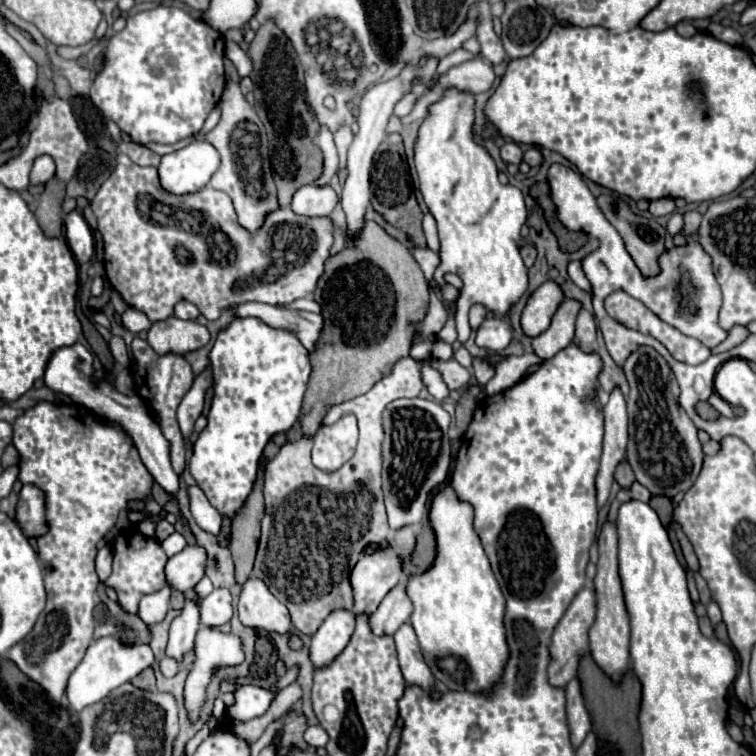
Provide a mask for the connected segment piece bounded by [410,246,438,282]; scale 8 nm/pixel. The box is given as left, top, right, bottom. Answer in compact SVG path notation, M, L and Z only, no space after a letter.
M414 246L410 252L412 252L412 256L416 258L416 262L420 264L420 268L422 268L422 272L424 272L424 276L428 278L428 282L432 282L434 270L436 270L436 266L438 266L438 256L436 256L430 248L420 248L420 246Z

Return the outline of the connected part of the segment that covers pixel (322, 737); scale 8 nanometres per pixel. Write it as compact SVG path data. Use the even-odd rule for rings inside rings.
M308 726L308 728L304 730L304 740L306 740L308 746L318 748L318 746L326 746L328 734L326 734L320 726Z

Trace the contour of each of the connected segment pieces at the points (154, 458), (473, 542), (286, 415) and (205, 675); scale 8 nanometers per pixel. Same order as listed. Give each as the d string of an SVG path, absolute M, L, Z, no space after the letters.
M76 342L72 346L58 348L52 354L52 358L46 364L44 384L54 392L62 392L62 394L70 396L76 404L82 404L82 406L90 408L94 414L122 424L124 430L132 436L132 440L136 444L136 450L138 450L144 466L152 474L154 482L158 482L170 498L178 500L178 476L170 466L168 440L162 436L160 426L156 424L156 420L152 420L152 416L148 414L146 402L140 396L124 396L124 394L120 394L110 382L96 380L92 376L92 372L94 372L92 370L92 354L86 350L86 346Z
M446 482L438 492L434 492L432 500L430 500L430 514L428 514L428 520L430 520L430 526L434 530L434 536L436 536L436 558L434 558L434 564L420 576L412 576L408 580L408 586L406 586L406 594L408 598L412 600L414 604L414 612L410 616L410 624L412 628L416 630L416 636L418 636L418 642L420 642L420 650L424 654L424 660L428 664L428 668L432 670L434 678L442 680L446 684L446 688L450 690L468 690L468 692L488 692L488 688L500 678L502 674L502 668L504 668L504 662L508 658L508 644L506 644L506 630L504 630L504 596L500 592L500 586L492 574L492 568L490 568L490 562L488 562L488 556L484 554L484 546L480 542L480 536L476 534L474 526L472 526L472 506L468 506L468 502L460 502L460 498L456 498L456 492L452 490L450 482Z
M234 318L224 330L218 332L214 346L208 354L208 366L212 370L212 406L208 414L208 426L200 432L190 458L190 474L206 494L208 502L226 518L234 518L244 506L248 494L254 490L258 476L258 462L272 436L288 432L300 416L302 398L310 378L310 352L302 346L292 330L272 328L260 318Z
M202 626L198 630L198 636L196 636L196 660L190 664L190 676L186 680L186 690L184 690L184 696L186 696L186 708L190 712L190 718L192 720L198 720L198 708L200 708L200 702L204 700L204 688L206 684L210 682L212 678L212 672L214 668L218 666L226 666L226 664L240 664L244 660L244 652L242 652L242 644L240 644L240 638L232 636L232 634L224 634L224 632L218 632L218 630L212 630L208 626Z

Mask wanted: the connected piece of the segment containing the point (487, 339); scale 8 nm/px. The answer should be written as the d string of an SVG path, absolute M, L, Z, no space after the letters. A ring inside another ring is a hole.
M488 316L476 330L476 346L486 348L490 352L504 350L512 340L512 324L508 318Z

